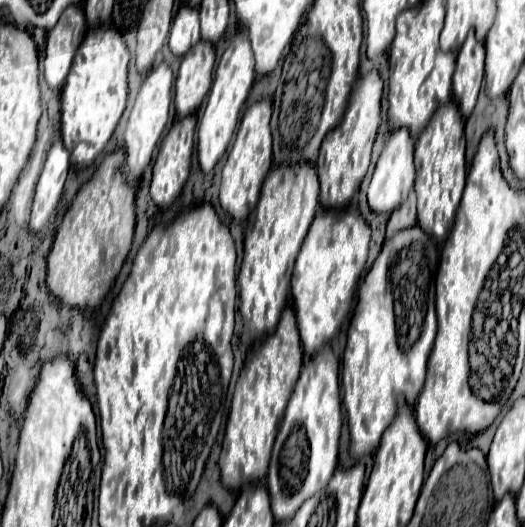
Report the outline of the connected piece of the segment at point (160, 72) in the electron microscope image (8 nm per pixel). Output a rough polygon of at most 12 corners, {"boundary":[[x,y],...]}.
{"boundary":[[157,62],[125,130],[127,174],[141,178],[169,118],[173,72]]}

